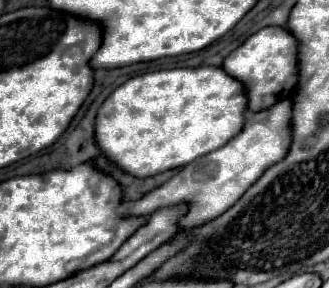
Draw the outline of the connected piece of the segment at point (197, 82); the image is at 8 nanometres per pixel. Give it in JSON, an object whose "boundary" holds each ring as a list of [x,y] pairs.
{"boundary":[[[221,67],[161,69],[119,85],[101,105],[95,139],[101,151],[135,177],[177,169],[229,143],[245,123],[247,89]]]}

